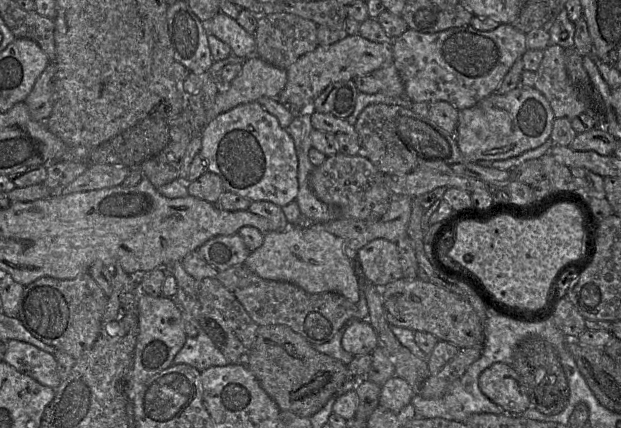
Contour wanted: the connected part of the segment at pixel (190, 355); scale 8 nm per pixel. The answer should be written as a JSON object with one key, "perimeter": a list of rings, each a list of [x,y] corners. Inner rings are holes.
{"perimeter":[[[204,330],[195,337],[187,337],[184,346],[176,354],[174,364],[187,364],[202,372],[213,366],[229,362]]]}

